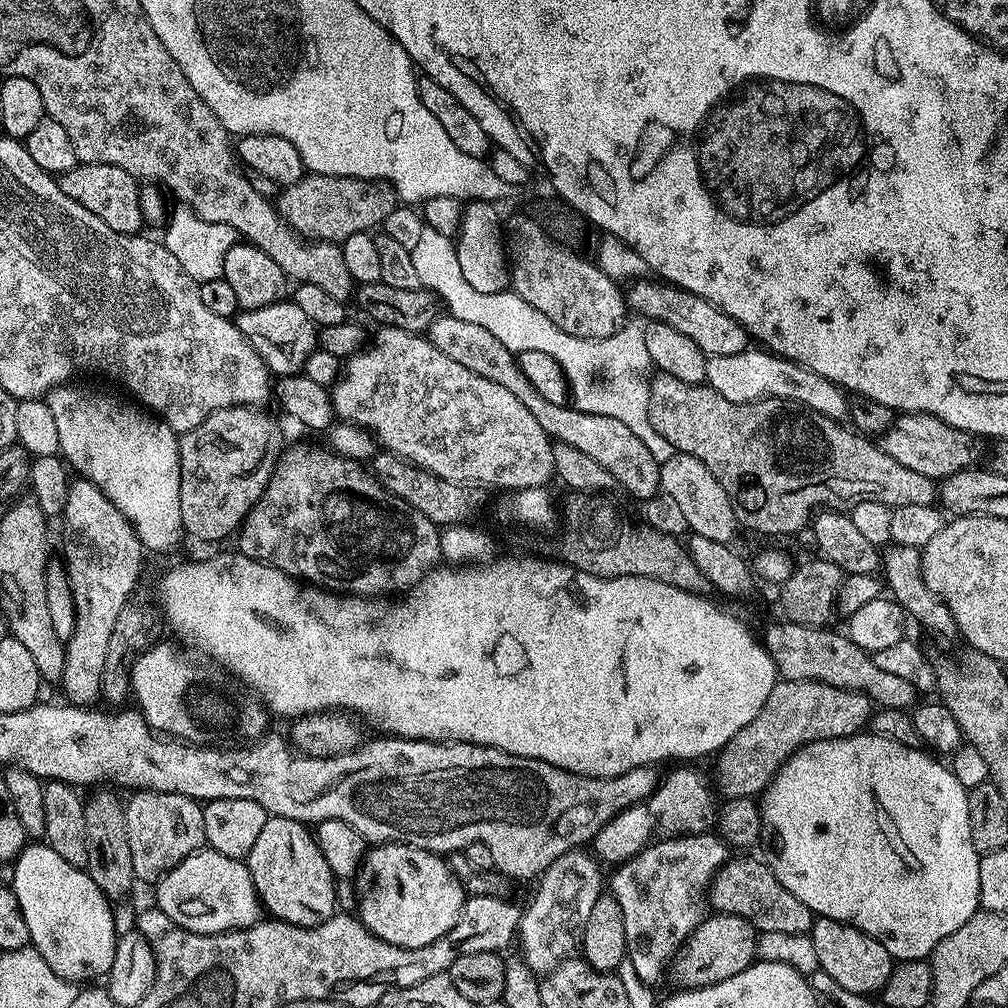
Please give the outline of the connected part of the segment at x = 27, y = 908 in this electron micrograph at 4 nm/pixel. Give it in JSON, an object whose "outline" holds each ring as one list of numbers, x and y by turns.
{"outline":[[47,846,32,848,36,847,25,847,16,857,10,882,22,918,29,927,31,947,40,951,54,974,69,982,92,982,103,972,111,973,118,931,109,897,84,868,75,868,66,858,58,858]]}

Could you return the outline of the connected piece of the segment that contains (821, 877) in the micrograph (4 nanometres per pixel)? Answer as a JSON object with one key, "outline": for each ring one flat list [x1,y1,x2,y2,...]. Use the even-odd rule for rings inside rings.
{"outline":[[871,734,815,740,814,743,799,748,793,756,789,756,783,766,776,771,775,776,767,781,762,792,764,805,761,803,758,808,763,831,766,830,770,835,776,836,772,840,770,867,778,882,782,882,782,886,786,886,786,890,790,890,790,894,794,894,794,898,798,898,798,902,806,905,817,917,834,918,882,942,882,946,886,946,886,950,896,962,931,957,938,942,954,934,954,930,958,930,958,926,962,926,969,918,976,915,980,908,978,886,980,856,976,851,976,845,972,843,972,831,968,821,968,792,958,782,958,778,947,763,939,764,936,761,939,759,935,755,919,750,924,751,912,744,901,744,898,740]]}

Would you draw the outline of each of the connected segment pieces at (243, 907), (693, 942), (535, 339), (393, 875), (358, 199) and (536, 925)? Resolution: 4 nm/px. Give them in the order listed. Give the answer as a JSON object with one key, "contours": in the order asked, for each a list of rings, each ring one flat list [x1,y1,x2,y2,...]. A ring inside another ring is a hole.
{"contours":[[[211,850,195,852,177,868,171,868,155,888,155,903,160,911,175,927,183,928,185,932,213,936,216,932,250,928,261,919,262,905,247,863]],[[709,915,684,941,682,951,675,957,675,960,677,959,676,972,684,983,683,987,688,990,707,988,709,984,717,984,726,978,734,978,734,974,746,970,754,960,754,944,753,941,752,944,748,941,751,936,754,936,754,929,751,923,743,920,742,917]],[[426,226,410,251,421,285,435,293,443,303,445,300,451,315,486,326,486,330,490,330,490,334,494,334,494,338,498,338,498,342,502,342,502,346,513,354,545,352,548,356,561,355,560,346,565,339,563,330,554,326,546,314,534,310,534,306,530,306,530,302,526,302,517,292,505,290,498,294,484,294,475,292,468,285,458,264,453,237,438,234,438,230]],[[382,844,373,849,372,876,376,879,376,885,372,888,372,876,363,869,354,880,358,908,360,904,358,919,361,924,388,944,399,948,421,948,447,934,460,921,466,891,460,885,461,877,452,871,447,859,441,858,437,853,427,852,424,848,412,848,409,844]],[[305,174,281,191,274,207,297,237,313,242,343,242,350,234,371,229,371,224,383,225,386,214,398,207,398,197,391,184,379,180]],[[565,852,560,855,541,873,536,894,521,913,518,944,520,940,524,962,537,974,551,973,557,963,579,947,591,907,602,894,599,863,593,855,586,854]]]}

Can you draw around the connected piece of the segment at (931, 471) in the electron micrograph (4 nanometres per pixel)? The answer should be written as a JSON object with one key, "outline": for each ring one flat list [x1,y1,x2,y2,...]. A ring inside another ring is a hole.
{"outline":[[900,414,891,421,884,437,878,440,880,449,894,458,894,462,902,462,910,470,922,474,927,480,940,482,955,472,973,467,976,448,970,444,969,433,960,432,956,428,927,414]]}

